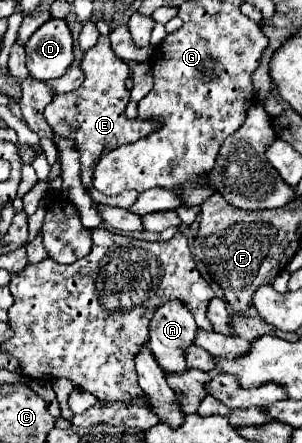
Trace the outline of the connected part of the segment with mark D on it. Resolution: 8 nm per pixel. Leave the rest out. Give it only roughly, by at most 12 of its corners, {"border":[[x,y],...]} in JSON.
{"border":[[49,19],[25,43],[39,81],[61,77],[75,61],[63,19]]}

